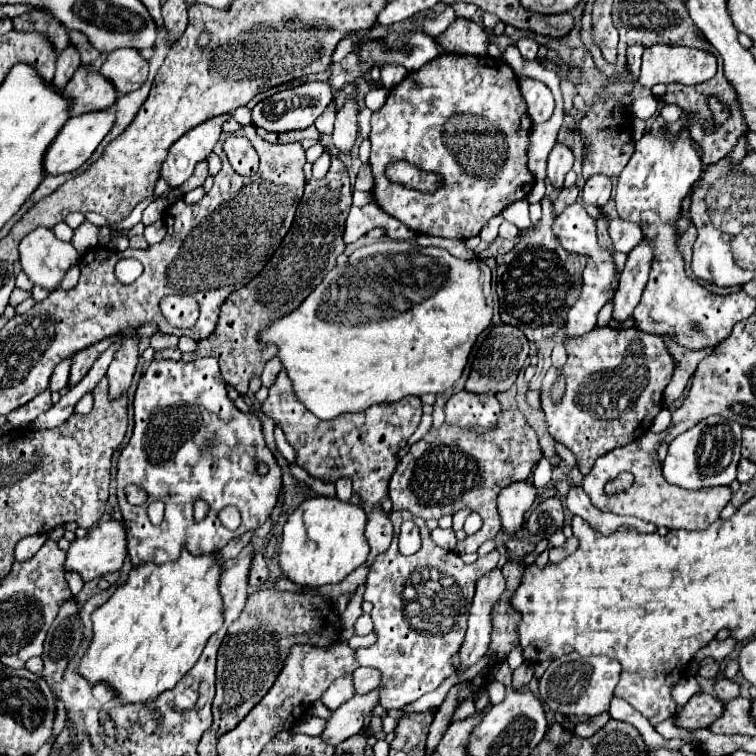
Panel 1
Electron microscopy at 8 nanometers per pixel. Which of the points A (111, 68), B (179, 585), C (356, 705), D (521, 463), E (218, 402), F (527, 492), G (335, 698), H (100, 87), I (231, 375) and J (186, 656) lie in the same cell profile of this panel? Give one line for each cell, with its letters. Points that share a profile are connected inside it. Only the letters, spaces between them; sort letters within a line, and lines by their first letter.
A
B J
C
D
E
F
G
H
I

